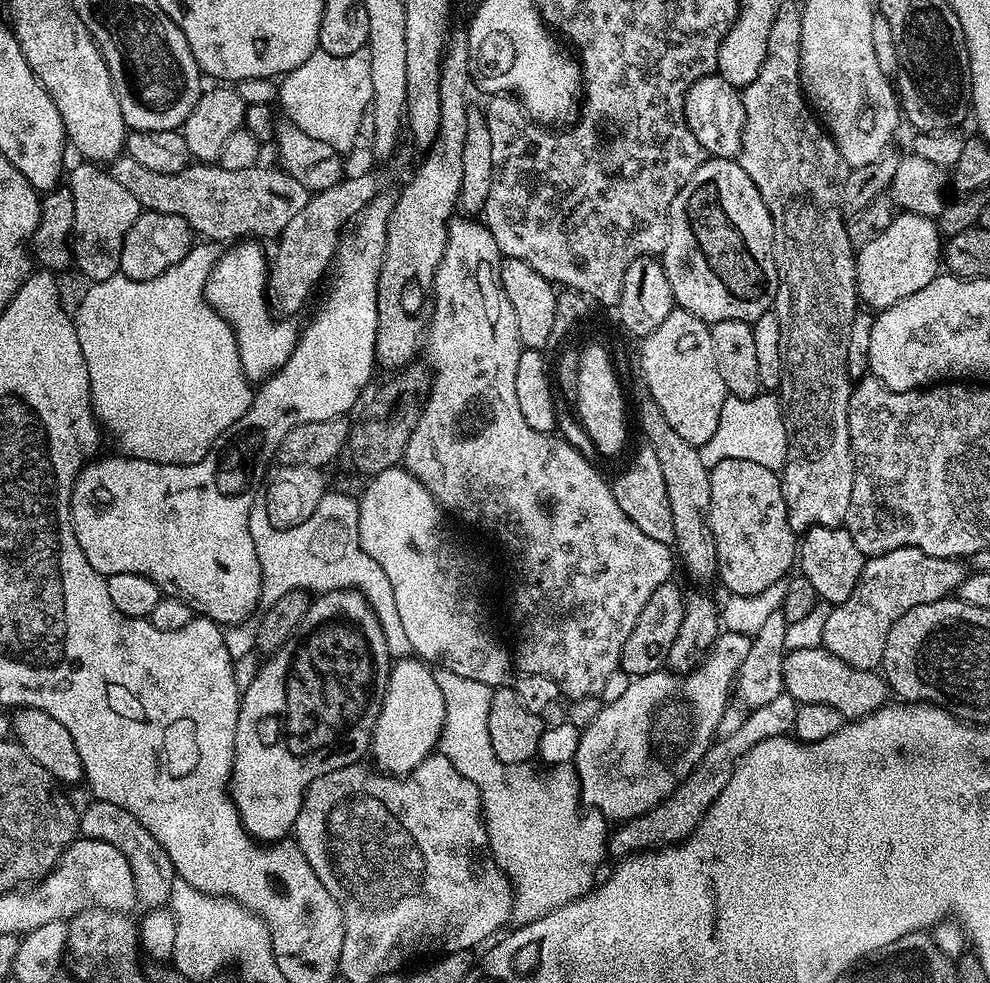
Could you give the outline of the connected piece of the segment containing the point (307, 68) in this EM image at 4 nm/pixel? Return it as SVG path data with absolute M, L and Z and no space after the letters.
M367 48L358 50L349 56L331 56L319 50L302 66L293 72L287 73L278 84L278 104L288 111L287 119L296 125L298 130L310 134L318 142L330 142L341 154L348 151L356 144L356 135L360 132L360 123L365 123L366 113L372 102L372 87L370 86L370 54Z

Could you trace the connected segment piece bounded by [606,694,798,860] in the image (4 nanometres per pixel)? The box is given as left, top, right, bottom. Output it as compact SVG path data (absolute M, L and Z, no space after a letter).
M781 694L778 698L773 698L770 702L766 702L766 706L758 706L757 708L751 709L747 713L748 717L745 718L744 721L741 722L740 725L737 726L736 729L733 730L732 733L729 734L728 737L723 740L723 738L717 739L715 743L713 743L713 746L710 750L706 752L704 757L702 758L702 762L699 764L698 767L696 767L693 772L689 774L687 778L684 779L683 783L679 785L675 789L675 791L671 794L671 796L668 797L667 800L664 800L663 803L661 803L658 807L651 808L650 811L648 811L644 815L638 815L632 820L623 821L617 828L617 832L614 831L609 835L608 840L608 847L606 849L607 855L612 859L614 857L614 860L621 860L621 859L627 859L631 855L636 855L637 852L640 851L647 851L659 846L667 846L669 844L675 844L680 843L682 840L685 839L689 835L689 833L693 832L697 826L700 825L702 822L702 818L706 813L710 810L710 806L714 803L714 801L718 798L718 794L722 794L722 790L726 790L726 782L730 782L730 778L732 777L732 772L735 771L737 764L740 763L741 760L743 760L745 754L749 752L750 750L754 750L754 746L758 746L758 742L766 742L770 738L778 738L779 736L786 736L789 735L789 733L792 732L792 727L794 726L794 722L796 721L796 710L797 710L797 702L793 698L793 696L789 696L787 694Z

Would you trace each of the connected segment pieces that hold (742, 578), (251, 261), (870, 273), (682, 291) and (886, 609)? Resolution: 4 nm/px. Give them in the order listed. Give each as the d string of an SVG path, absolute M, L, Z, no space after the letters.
M726 458L709 471L708 477L708 521L716 543L719 583L724 583L731 595L749 596L785 579L798 560L798 536L786 518L779 475L766 466L758 466L758 462Z
M236 242L224 257L217 259L212 265L212 272L208 276L206 295L208 304L223 320L227 320L236 335L238 342L238 354L242 362L242 370L249 381L263 382L272 373L278 371L291 358L296 349L298 328L296 332L296 320L292 318L277 318L268 306L268 270L270 267L269 257L256 242Z
M901 211L874 242L856 252L856 294L869 309L883 310L910 298L936 279L942 268L942 235L931 216Z
M705 159L698 170L694 170L694 178L678 190L678 198L674 198L668 215L668 237L662 263L673 301L705 322L755 322L775 305L779 280L774 258L774 226L766 202L762 202L762 194L758 194L750 174L746 174L735 159Z
M899 548L886 554L869 556L854 586L854 594L844 604L835 605L826 621L822 646L855 668L876 670L884 663L886 634L914 606L951 597L966 577L959 559L947 560L917 548Z

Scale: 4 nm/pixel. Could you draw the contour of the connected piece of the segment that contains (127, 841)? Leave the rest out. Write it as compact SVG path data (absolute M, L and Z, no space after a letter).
M93 799L91 803L88 809L80 812L81 833L87 839L105 840L122 850L122 854L130 862L136 899L141 905L144 903L148 908L167 905L172 883L178 877L164 847L156 841L154 834L150 834L150 830L146 830L146 826L142 826L142 822L138 822L138 818L134 818L134 814L122 810L122 806L114 806L114 802L98 799Z

